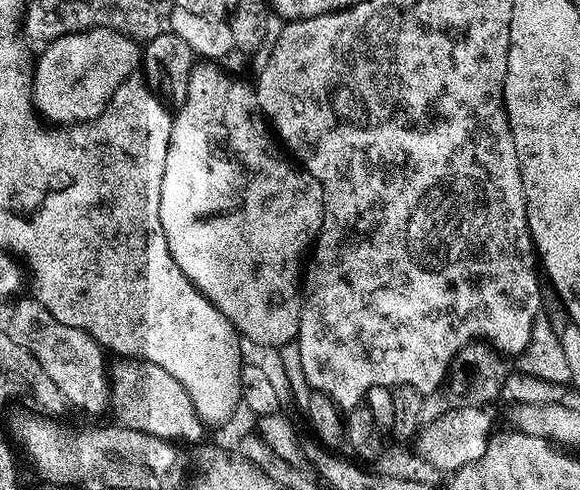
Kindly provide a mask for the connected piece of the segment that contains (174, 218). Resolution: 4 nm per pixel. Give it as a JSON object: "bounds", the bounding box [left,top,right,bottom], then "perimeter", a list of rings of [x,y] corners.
{"bounds":[159,61,325,349],"perimeter":[[[201,61],[194,66],[187,85],[187,97],[183,105],[176,108],[173,115],[171,141],[167,149],[167,165],[163,169],[159,221],[163,221],[163,233],[167,237],[167,245],[171,249],[171,257],[175,265],[179,265],[181,272],[193,282],[194,287],[202,291],[215,304],[219,313],[223,313],[223,317],[233,322],[234,327],[244,338],[280,349],[284,343],[292,343],[297,338],[297,330],[301,324],[301,290],[303,287],[301,258],[304,255],[306,258],[307,252],[314,246],[317,234],[321,231],[321,222],[325,216],[325,198],[319,181],[315,181],[315,177],[311,177],[308,171],[298,169],[286,158],[278,140],[271,134],[265,116],[258,111],[257,97],[252,86],[245,87],[243,80],[228,75],[216,62]]]}

